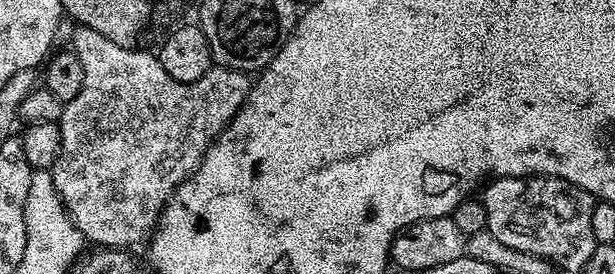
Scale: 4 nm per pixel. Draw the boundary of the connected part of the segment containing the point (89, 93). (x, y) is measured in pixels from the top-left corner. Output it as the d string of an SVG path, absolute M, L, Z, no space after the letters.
M75 25L74 35L71 36L69 45L74 54L84 67L84 88L80 88L80 93L76 95L76 100L68 100L62 108L62 118L57 122L60 128L60 156L52 168L56 192L60 192L60 200L64 204L66 211L70 213L71 220L76 224L76 228L81 232L83 239L87 243L95 242L93 245L98 248L134 248L137 242L145 243L150 235L154 233L158 219L162 216L162 210L170 197L174 195L174 190L182 182L185 182L191 174L197 170L202 162L202 157L206 155L207 148L213 144L214 140L220 136L222 129L228 125L236 116L236 112L244 104L252 85L252 78L247 71L233 70L227 66L211 65L204 76L195 82L181 82L172 80L168 72L164 72L164 64L160 64L157 53L150 54L143 48L131 48L112 44L108 36L100 36L100 32L92 32L92 28Z

